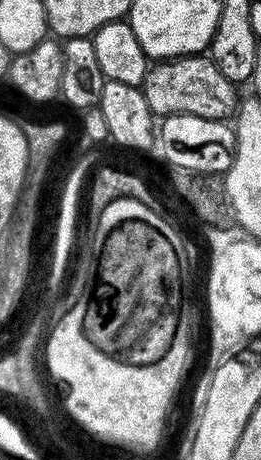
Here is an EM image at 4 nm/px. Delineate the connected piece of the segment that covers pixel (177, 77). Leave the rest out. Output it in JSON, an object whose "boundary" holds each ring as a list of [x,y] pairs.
{"boundary":[[[205,55],[160,60],[148,68],[141,86],[144,99],[156,118],[191,114],[214,121],[224,121],[234,116],[239,102],[235,89],[236,84],[227,80]]]}

